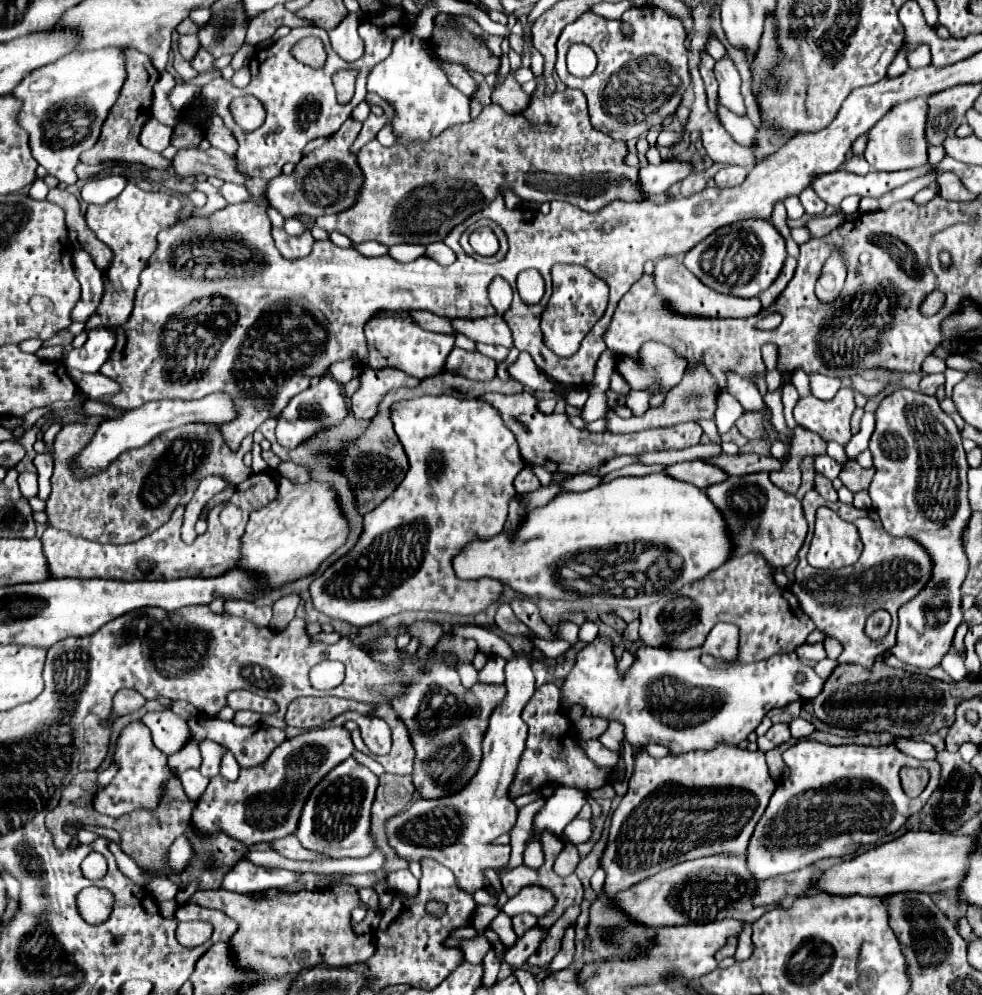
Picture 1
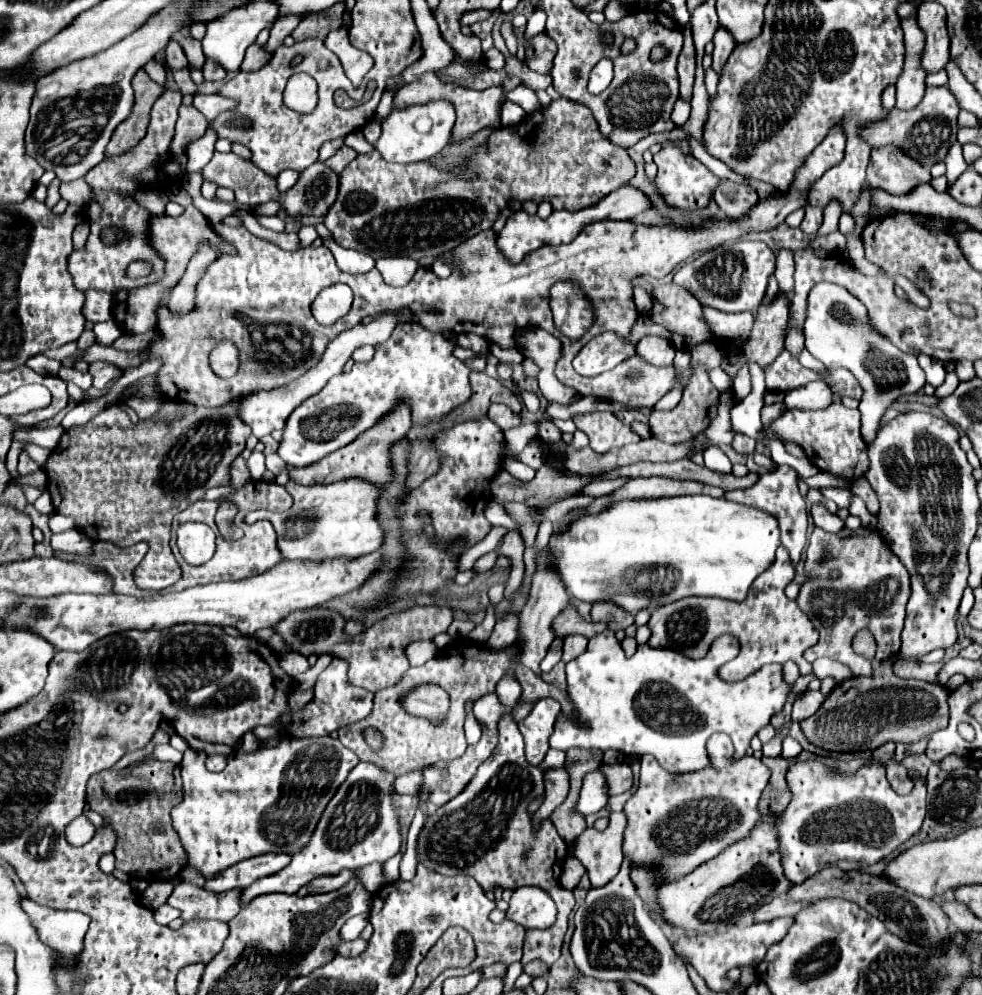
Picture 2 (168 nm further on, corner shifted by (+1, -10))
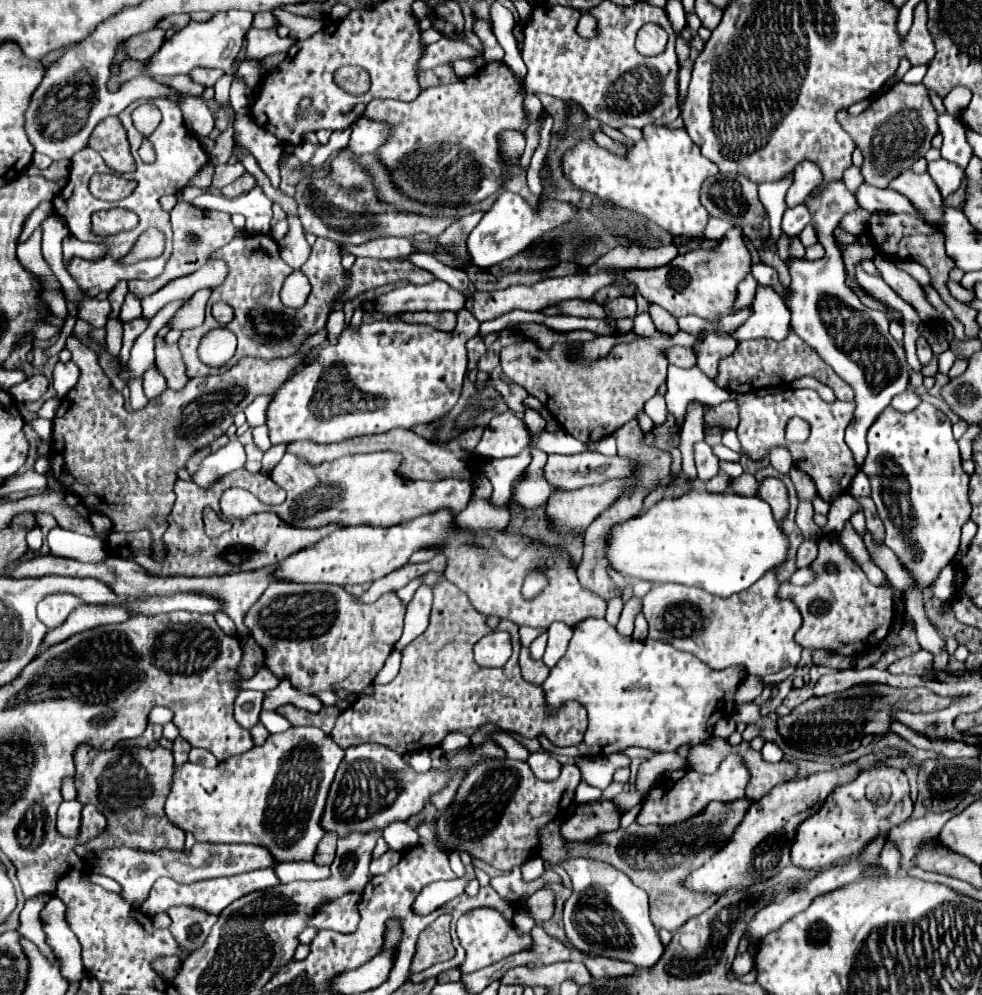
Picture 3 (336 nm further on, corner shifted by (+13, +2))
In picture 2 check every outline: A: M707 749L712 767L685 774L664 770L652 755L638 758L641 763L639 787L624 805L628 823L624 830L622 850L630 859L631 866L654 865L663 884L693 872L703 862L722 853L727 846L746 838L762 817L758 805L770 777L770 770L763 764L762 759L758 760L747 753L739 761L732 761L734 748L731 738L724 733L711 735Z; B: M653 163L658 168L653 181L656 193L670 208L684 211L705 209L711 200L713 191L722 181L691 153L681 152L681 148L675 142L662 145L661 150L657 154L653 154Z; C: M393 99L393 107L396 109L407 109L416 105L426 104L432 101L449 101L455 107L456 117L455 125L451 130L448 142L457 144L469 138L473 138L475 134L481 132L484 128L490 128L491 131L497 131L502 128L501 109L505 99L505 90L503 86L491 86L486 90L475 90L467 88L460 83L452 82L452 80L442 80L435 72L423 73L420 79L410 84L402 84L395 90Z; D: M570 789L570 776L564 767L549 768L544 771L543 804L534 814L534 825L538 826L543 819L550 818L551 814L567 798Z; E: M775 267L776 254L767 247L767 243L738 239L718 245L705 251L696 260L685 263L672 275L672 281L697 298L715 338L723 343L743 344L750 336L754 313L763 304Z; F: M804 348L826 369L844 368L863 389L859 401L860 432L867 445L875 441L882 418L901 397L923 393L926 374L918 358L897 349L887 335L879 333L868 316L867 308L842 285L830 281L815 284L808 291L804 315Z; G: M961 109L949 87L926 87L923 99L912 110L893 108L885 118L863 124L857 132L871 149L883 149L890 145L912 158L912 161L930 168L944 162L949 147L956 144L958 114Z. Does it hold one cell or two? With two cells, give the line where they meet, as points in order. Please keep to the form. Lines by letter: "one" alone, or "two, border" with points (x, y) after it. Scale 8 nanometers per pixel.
A: one
B: one
C: one
D: one
E: two, border (703, 308), (710, 306), (714, 309), (730, 313), (753, 313)
F: one
G: one

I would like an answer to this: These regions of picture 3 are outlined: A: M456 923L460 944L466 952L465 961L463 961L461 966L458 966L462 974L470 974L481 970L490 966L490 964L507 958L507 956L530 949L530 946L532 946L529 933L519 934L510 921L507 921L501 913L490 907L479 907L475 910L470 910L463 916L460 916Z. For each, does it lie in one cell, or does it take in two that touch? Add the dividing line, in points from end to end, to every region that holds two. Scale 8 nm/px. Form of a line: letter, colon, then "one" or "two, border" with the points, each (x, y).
A: one

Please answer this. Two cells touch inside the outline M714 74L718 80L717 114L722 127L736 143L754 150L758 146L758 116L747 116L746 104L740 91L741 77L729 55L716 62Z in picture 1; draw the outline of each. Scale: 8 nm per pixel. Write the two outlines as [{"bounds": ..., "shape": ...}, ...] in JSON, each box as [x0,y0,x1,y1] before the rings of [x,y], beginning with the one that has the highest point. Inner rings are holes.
[{"bounds":[714,55,747,117],"shape":[[[729,55],[716,62],[714,74],[716,74],[715,77],[718,80],[717,104],[726,107],[733,114],[746,117],[747,108],[740,91],[741,77]]]},{"bounds":[718,105,758,150],"shape":[[[718,105],[719,120],[722,127],[730,133],[732,139],[744,147],[754,150],[758,146],[758,116],[754,114],[754,118],[740,117],[731,113],[726,107]]]}]

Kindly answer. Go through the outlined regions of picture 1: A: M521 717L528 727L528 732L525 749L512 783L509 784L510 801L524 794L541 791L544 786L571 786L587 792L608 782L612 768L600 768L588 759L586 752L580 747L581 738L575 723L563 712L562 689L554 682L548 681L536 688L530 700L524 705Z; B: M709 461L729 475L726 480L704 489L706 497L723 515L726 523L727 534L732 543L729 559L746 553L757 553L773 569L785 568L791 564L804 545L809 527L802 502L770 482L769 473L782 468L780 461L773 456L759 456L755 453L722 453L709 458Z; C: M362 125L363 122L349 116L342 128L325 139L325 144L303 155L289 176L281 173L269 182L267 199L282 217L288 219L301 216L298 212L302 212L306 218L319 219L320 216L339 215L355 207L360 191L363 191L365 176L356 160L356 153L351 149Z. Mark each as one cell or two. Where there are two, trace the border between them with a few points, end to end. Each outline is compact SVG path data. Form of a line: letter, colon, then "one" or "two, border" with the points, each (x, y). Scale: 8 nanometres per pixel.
A: one
B: two, border (768, 473), (765, 470), (760, 470), (729, 476)
C: one

